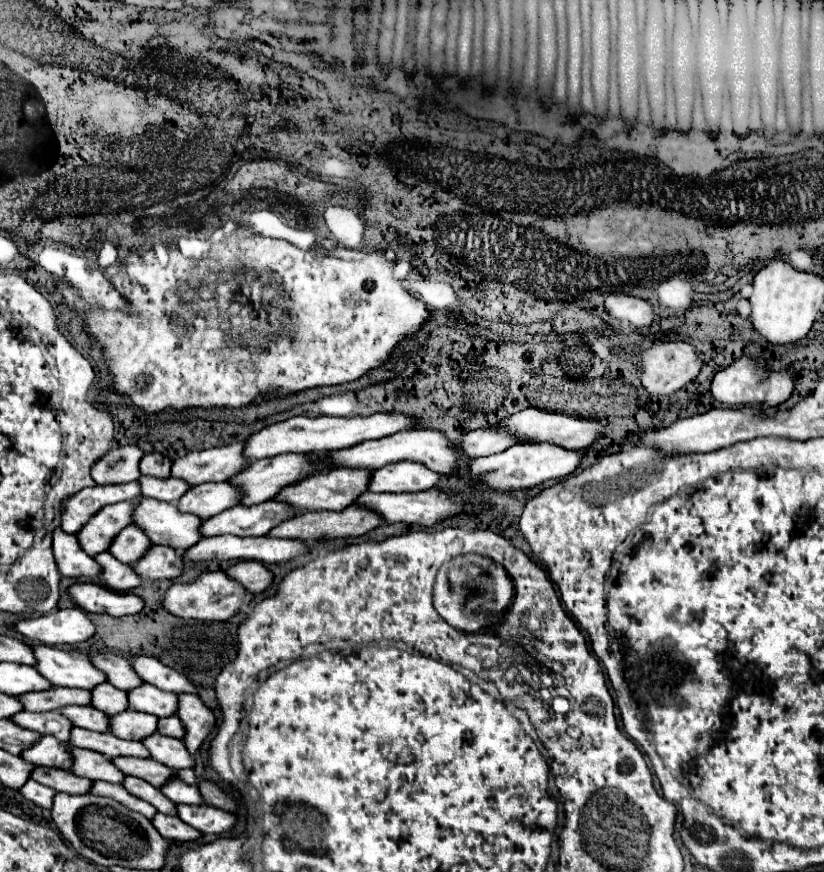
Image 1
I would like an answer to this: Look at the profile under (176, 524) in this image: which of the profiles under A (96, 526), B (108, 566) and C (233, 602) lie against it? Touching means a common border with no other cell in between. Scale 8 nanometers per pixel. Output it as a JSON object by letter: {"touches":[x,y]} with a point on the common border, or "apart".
{"A":{"touches":[134,509]},"B":"apart","C":"apart"}

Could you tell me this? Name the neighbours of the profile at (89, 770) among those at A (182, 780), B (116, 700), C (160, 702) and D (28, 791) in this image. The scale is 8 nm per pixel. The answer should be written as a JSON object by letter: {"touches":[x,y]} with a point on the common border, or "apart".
{"A":"apart","B":"apart","C":"apart","D":"apart"}

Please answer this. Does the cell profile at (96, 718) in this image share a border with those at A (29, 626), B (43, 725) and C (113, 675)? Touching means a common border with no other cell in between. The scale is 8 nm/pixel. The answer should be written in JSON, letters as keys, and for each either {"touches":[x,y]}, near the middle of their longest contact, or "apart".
{"A":"apart","B":{"touches":[67,717]},"C":"apart"}

